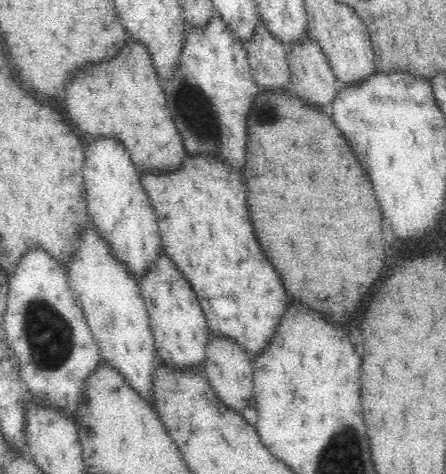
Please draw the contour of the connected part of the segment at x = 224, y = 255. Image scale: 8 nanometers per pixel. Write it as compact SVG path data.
M186 156L184 162L182 162L182 166L180 166L180 170L176 170L176 172L164 172L164 174L157 174L157 172L156 174L153 174L153 172L152 174L144 174L141 176L141 185L157 216L158 233L161 238L163 253L174 263L176 270L186 279L186 282L188 282L189 286L196 293L210 336L219 336L219 338L223 338L224 340L233 340L249 354L251 361L254 358L258 358L260 352L263 352L264 348L268 348L270 340L274 338L273 334L276 332L278 324L280 324L280 318L286 312L288 298L286 298L286 292L282 288L282 282L280 282L276 270L266 262L266 258L262 256L262 252L258 248L258 241L253 233L248 205L246 204L248 192L246 192L247 188L242 180L242 176L236 174L236 172L232 172L231 166L224 164L221 160L217 160L217 158L211 158L211 156Z

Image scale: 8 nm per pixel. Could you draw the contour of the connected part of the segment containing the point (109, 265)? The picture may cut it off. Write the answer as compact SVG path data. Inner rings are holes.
M88 225L76 240L78 252L65 267L68 285L80 301L88 328L98 343L103 362L114 367L123 379L149 404L154 405L154 372L157 348L138 280L113 259L109 246Z

